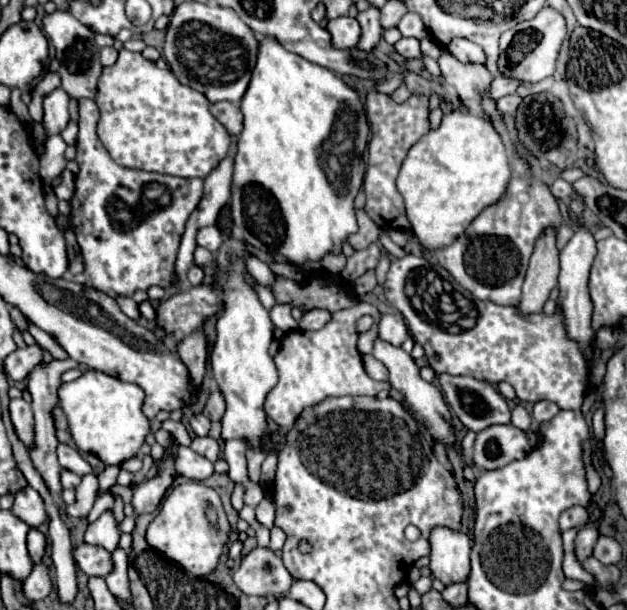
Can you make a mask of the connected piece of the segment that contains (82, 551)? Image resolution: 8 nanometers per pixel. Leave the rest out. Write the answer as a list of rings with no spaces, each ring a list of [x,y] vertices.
[[[81,544],[79,548],[73,550],[73,558],[79,564],[79,568],[89,574],[89,576],[99,576],[107,578],[111,574],[111,552],[101,548],[101,546],[91,546],[91,544]]]

